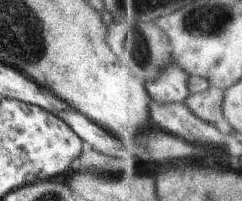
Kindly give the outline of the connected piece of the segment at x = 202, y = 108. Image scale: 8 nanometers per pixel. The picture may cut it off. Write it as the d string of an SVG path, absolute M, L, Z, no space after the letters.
M211 86L205 92L191 94L187 98L187 105L201 120L211 124L217 124L224 118L223 100L225 100L226 91Z

